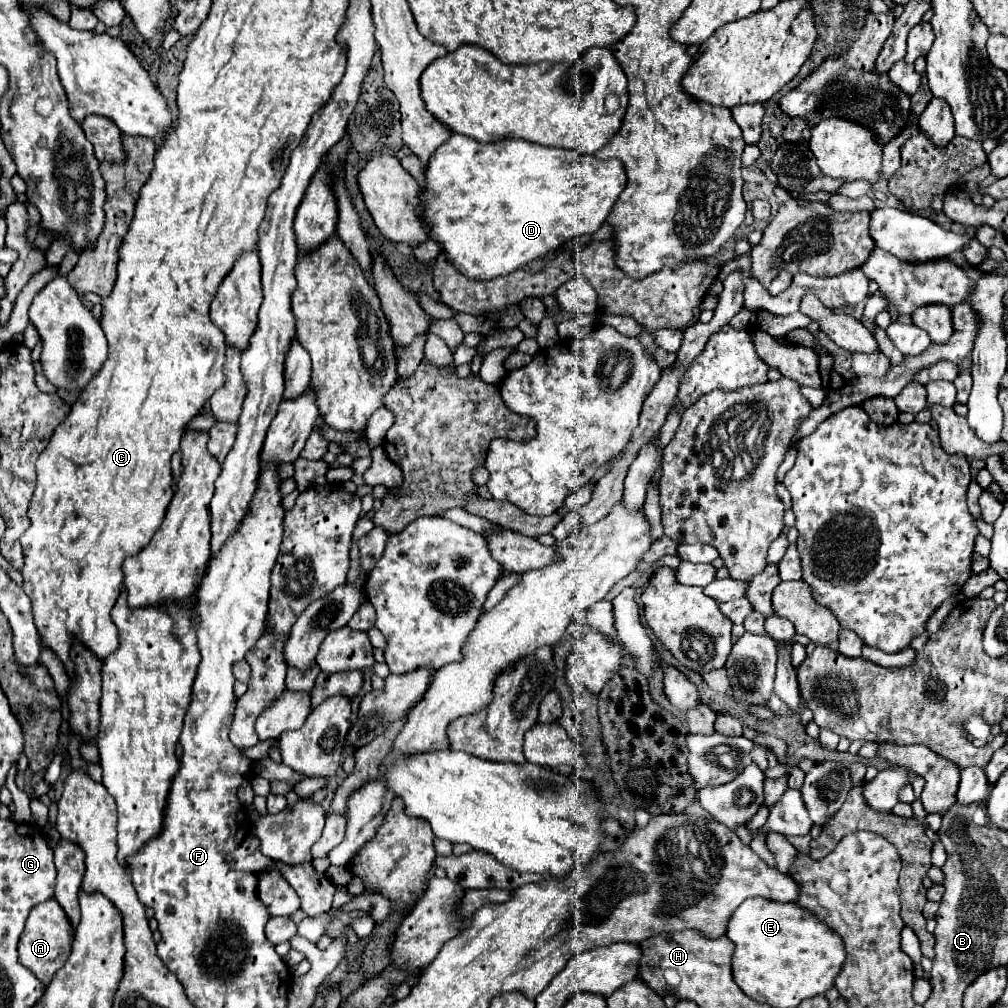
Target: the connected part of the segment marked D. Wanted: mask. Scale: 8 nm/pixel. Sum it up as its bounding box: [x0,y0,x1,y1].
[420,134,624,280]

